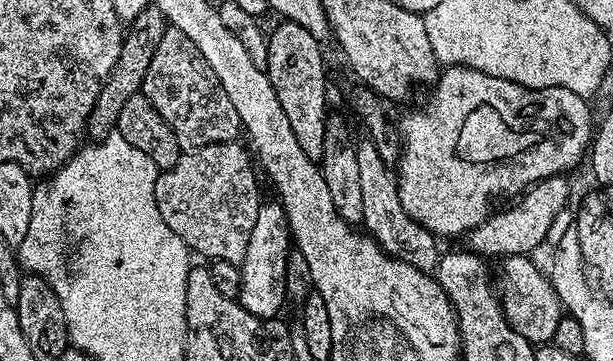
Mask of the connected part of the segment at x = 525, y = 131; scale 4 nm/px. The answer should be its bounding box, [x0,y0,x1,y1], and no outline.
[397,65,593,238]

